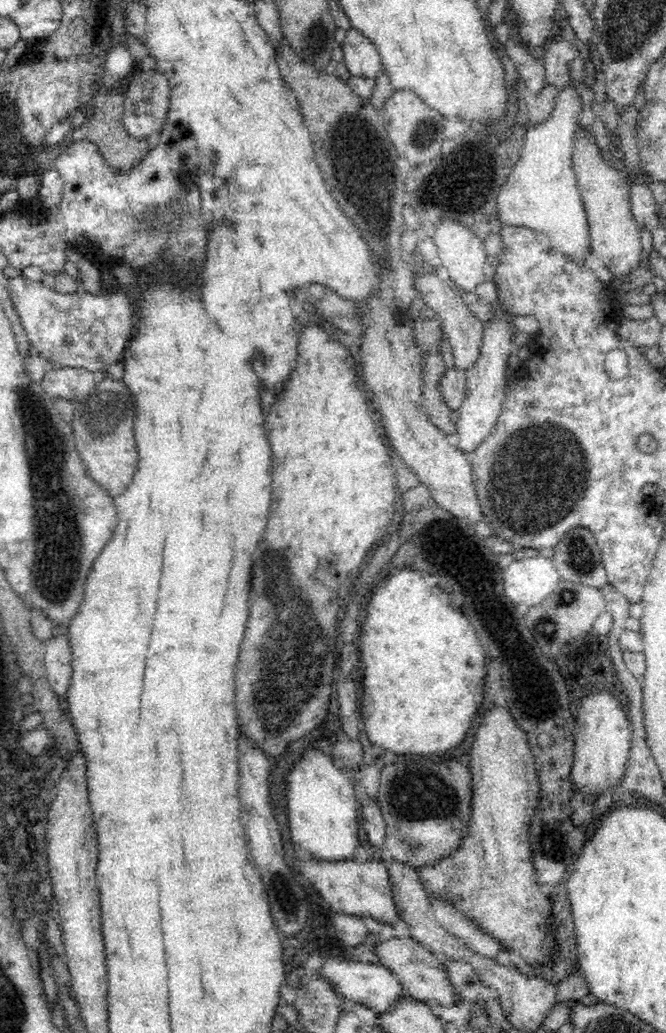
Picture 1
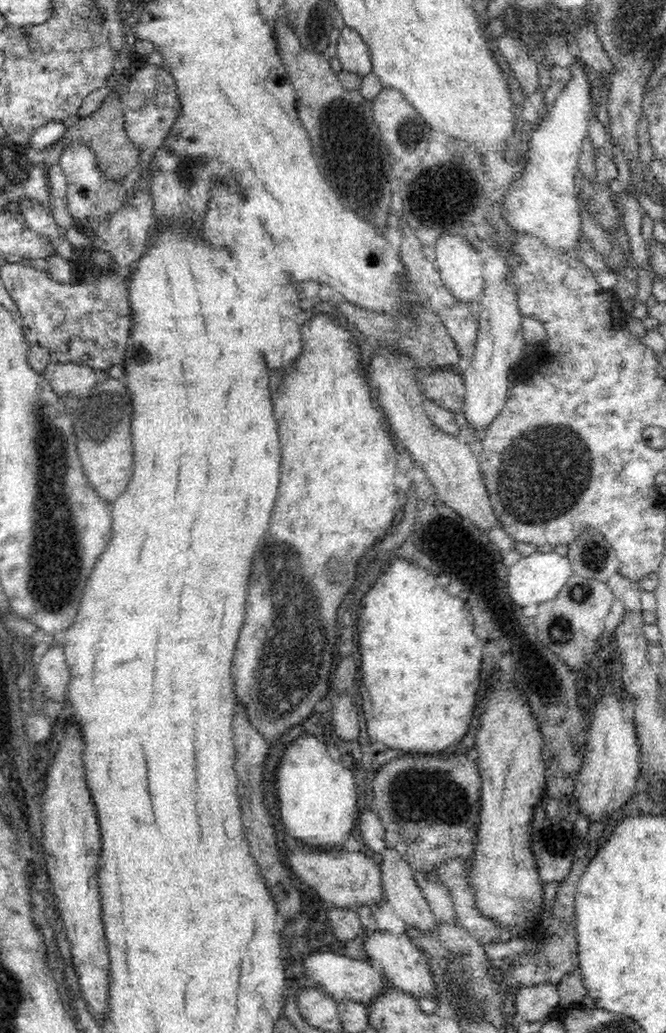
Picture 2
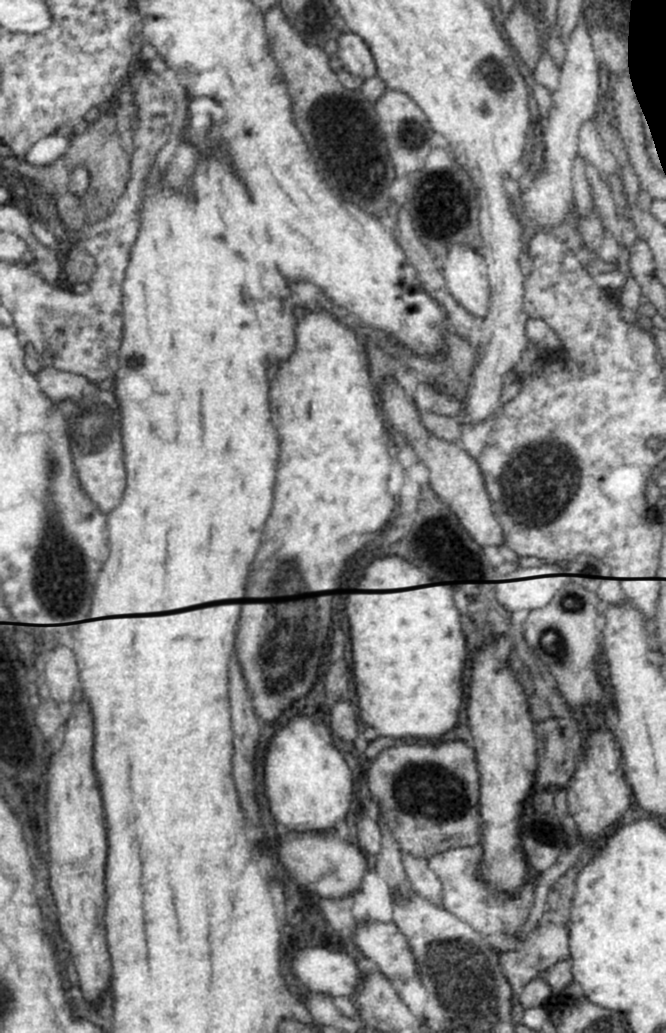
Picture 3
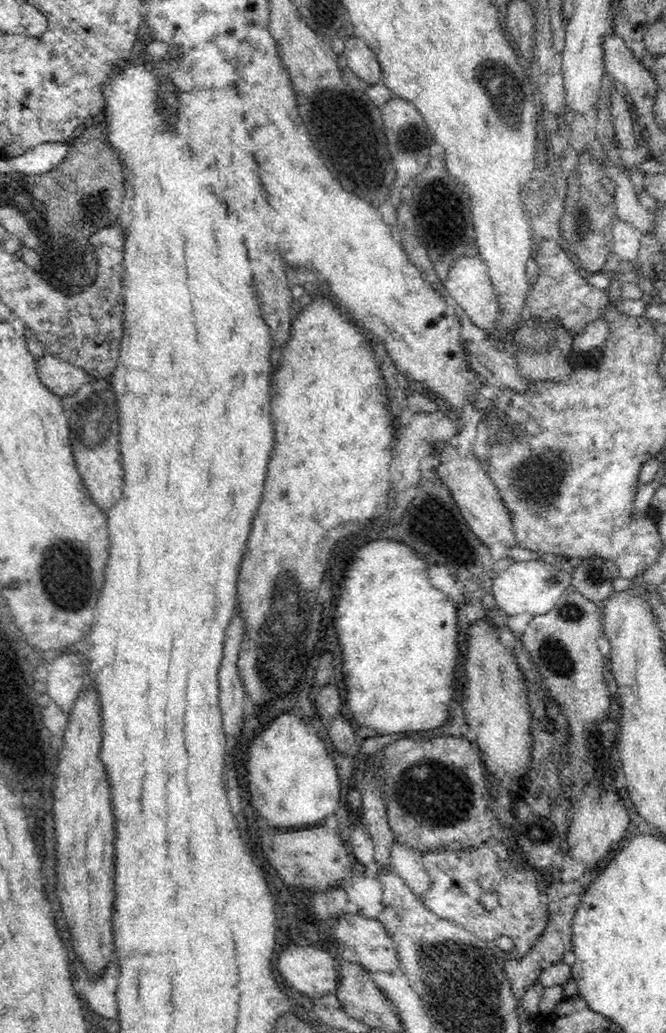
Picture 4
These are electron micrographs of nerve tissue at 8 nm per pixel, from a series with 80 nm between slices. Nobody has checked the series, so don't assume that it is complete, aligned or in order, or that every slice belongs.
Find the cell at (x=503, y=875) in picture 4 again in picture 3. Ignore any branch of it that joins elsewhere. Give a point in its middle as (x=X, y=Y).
(x=499, y=924)

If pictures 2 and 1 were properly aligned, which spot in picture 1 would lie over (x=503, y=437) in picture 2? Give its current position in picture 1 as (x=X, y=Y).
(x=499, y=438)

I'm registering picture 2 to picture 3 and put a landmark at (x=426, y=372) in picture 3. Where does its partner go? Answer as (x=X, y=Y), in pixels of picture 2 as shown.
(x=426, y=367)

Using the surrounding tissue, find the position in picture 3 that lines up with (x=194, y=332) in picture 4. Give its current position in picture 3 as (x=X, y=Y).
(x=192, y=338)

